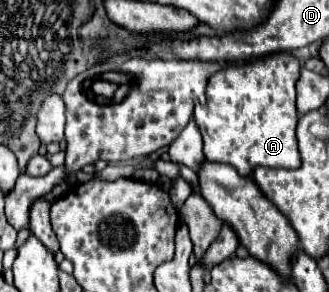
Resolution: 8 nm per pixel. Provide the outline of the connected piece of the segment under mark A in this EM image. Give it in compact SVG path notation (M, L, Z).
M289 53L259 57L211 75L205 93L207 101L205 105L195 105L193 113L201 129L205 159L231 165L241 177L251 177L255 167L297 169L301 165L295 137L299 121L295 109L297 79L299 61Z

